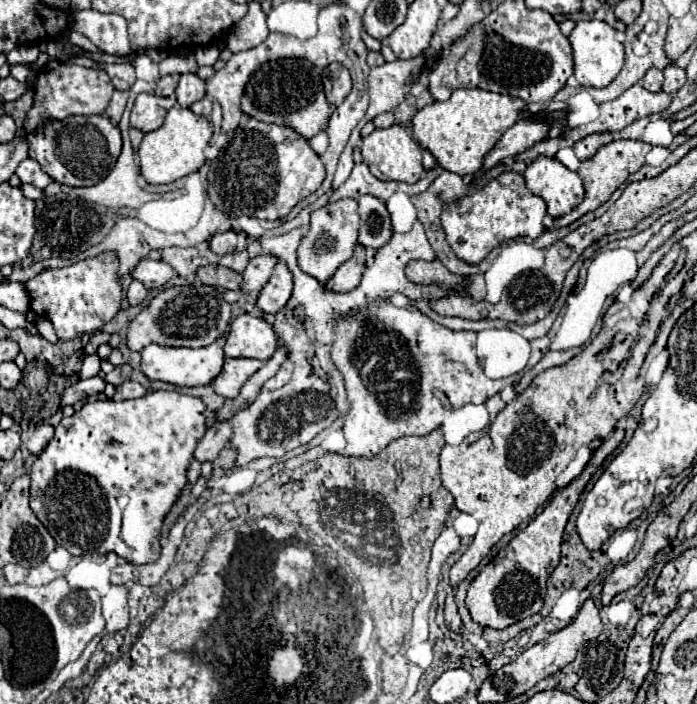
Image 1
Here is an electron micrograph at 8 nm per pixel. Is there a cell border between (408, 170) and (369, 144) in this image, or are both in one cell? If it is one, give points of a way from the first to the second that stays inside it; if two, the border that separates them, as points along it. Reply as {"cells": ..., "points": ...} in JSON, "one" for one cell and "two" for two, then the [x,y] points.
{"cells":"one","points":[[406,171],[392,160]]}

